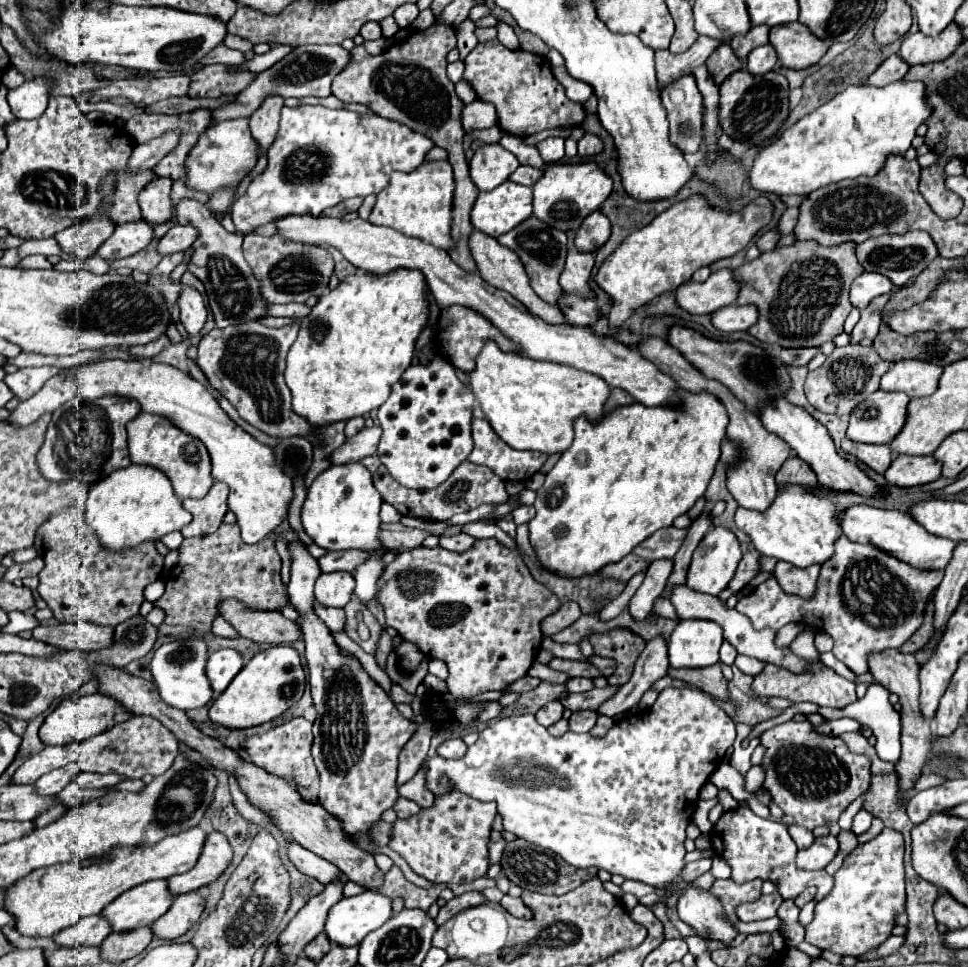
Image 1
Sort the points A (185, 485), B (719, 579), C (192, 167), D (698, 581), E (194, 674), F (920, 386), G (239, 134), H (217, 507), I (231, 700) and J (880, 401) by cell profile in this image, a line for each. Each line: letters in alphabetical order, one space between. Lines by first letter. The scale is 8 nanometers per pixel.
A
B D
C G
E
F
H
I
J

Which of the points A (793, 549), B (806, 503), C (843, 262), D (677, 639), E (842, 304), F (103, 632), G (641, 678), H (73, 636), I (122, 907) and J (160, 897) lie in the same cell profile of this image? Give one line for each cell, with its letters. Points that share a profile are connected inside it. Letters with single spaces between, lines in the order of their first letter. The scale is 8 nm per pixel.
A B
C E
D
F H
G
I J

